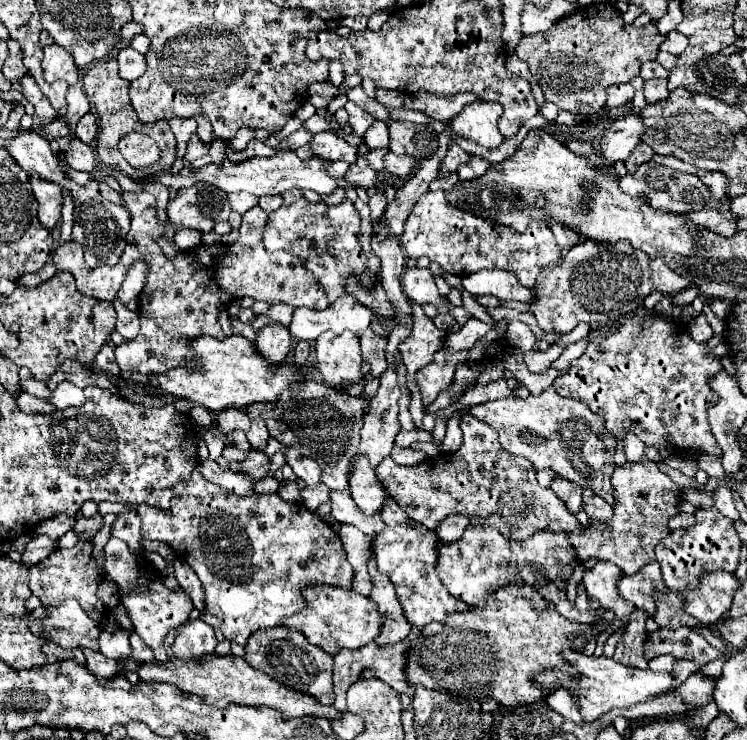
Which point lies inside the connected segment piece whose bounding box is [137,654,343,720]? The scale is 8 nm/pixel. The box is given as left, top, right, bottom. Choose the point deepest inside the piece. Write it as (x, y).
(220, 680)

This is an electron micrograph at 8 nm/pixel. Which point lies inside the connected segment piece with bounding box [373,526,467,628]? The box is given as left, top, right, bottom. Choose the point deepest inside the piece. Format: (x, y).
(407, 555)

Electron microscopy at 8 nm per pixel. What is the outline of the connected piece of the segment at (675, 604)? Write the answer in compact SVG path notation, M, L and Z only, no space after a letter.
M655 590L653 594L653 600L655 600L655 614L653 614L653 620L661 626L661 628L681 628L681 626L689 626L693 630L701 630L703 624L697 622L691 614L687 614L683 610L683 600L679 594L675 592L659 592Z

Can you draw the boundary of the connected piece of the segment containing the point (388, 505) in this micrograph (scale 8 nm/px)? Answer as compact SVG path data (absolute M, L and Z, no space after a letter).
M385 496L385 502L383 502L383 508L381 508L381 518L385 524L389 526L399 526L399 524L413 524L409 520L409 516L397 506L395 498L393 496Z

